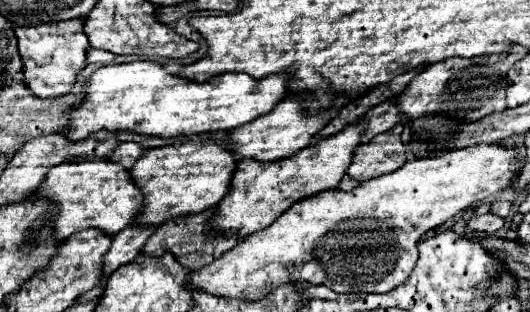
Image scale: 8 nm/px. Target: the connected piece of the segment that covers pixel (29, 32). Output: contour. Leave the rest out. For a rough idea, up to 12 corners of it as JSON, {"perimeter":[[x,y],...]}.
{"perimeter":[[82,19],[16,29],[24,85],[52,99],[86,67]]}

